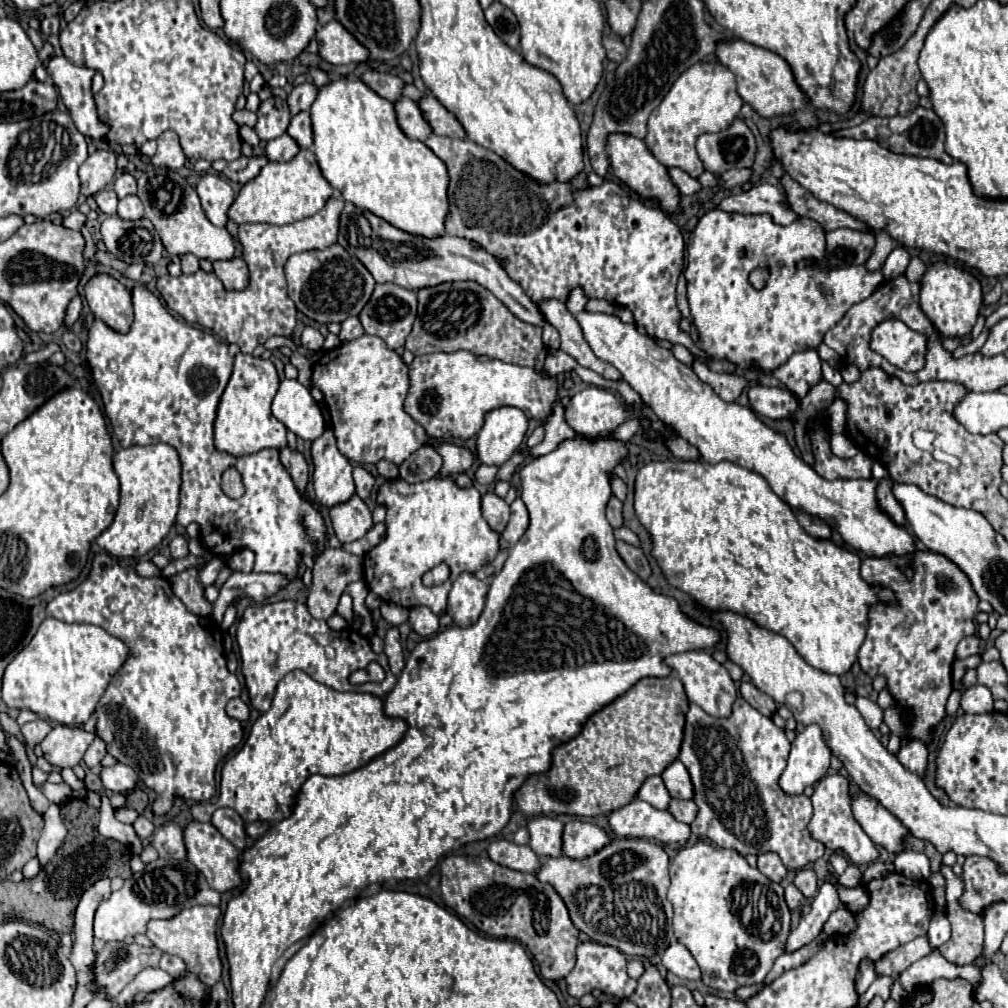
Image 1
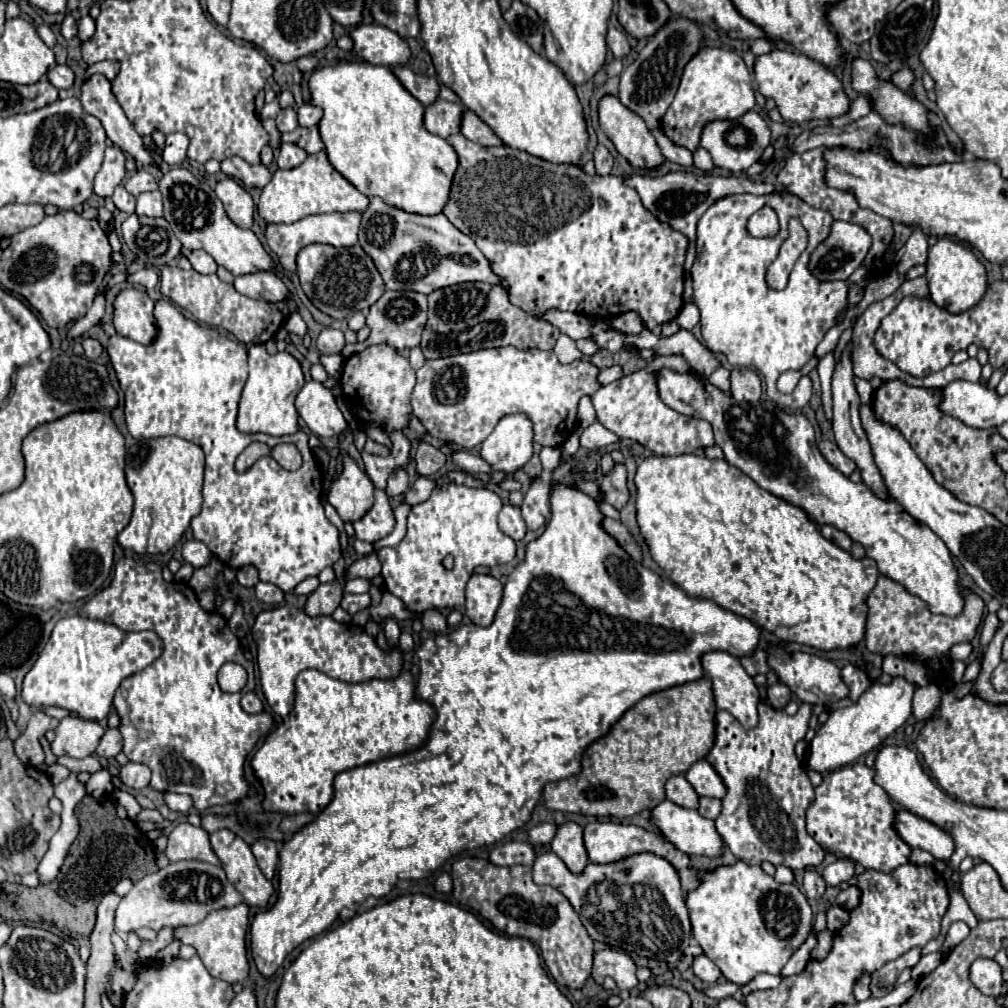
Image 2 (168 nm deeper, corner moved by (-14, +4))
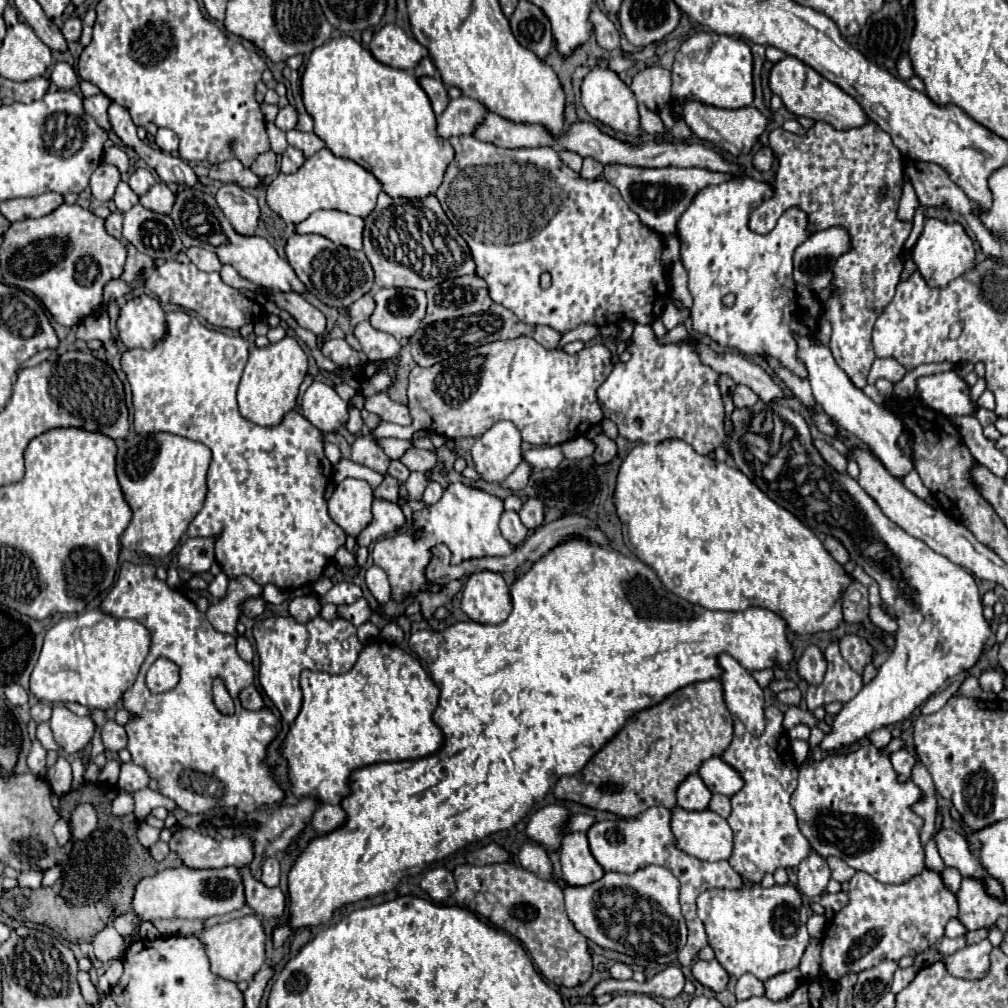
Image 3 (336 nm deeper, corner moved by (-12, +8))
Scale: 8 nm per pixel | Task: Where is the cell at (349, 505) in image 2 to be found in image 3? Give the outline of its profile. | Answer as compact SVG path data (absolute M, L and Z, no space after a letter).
M342 480L328 500L330 518L350 536L358 536L360 530L372 520L372 488L364 480Z

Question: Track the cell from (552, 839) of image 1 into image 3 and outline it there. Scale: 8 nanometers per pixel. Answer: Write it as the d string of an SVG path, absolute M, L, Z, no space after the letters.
M584 832L566 834L562 838L562 848L558 854L562 864L562 876L572 886L586 886L604 874L602 866L588 850L588 840Z

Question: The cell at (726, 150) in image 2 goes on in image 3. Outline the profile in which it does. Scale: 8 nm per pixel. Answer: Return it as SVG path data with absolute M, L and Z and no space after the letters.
M688 102L682 112L682 120L690 126L690 130L704 142L712 142L720 150L732 154L734 158L742 154L750 154L752 148L758 144L758 138L768 126L768 120L762 112L758 112L752 106L738 108L738 110L724 110L724 108L714 108L706 106L702 102Z

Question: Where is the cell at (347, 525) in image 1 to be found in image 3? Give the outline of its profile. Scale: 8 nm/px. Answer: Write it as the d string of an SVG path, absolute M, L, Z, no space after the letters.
M374 498L372 514L374 514L372 522L356 538L358 546L370 546L380 536L394 532L404 524L404 514L402 514L400 506L394 504L394 502L388 502L388 500Z

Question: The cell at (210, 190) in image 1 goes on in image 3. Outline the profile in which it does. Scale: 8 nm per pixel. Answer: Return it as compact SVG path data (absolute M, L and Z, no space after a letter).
M224 184L216 192L216 202L236 232L254 234L260 208L258 200L250 192L246 192L238 184Z

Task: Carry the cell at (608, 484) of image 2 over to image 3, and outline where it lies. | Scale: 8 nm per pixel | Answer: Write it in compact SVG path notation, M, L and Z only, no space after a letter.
M598 434L594 438L596 442L596 452L594 452L594 460L598 464L608 464L610 460L616 458L616 444L606 436L606 434Z

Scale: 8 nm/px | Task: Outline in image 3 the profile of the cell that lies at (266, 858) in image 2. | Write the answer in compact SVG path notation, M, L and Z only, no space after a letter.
M274 856L266 858L262 864L262 882L266 886L278 886L280 882L280 864Z

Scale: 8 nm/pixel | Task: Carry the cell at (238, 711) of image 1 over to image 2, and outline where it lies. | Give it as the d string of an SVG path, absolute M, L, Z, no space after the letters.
M246 692L246 694L242 696L242 710L248 712L248 714L258 714L258 712L262 712L262 702L260 702L260 698L258 698L254 692Z

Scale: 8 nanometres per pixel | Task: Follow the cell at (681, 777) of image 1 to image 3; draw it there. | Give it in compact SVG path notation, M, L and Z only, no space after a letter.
M718 756L708 758L700 766L698 776L706 784L706 788L710 788L710 792L718 792L724 796L734 796L744 786L738 772L734 768L730 768L726 762L722 762L722 758L718 758Z

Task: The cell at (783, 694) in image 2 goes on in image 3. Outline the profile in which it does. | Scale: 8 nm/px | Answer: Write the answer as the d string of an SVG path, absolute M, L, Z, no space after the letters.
M792 688L792 690L782 690L778 694L778 702L790 706L790 704L798 704L800 702L800 690L798 688Z

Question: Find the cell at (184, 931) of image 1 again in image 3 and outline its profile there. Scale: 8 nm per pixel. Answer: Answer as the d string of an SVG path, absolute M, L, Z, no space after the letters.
M248 914L242 918L234 918L228 922L214 924L210 928L200 930L196 936L198 936L198 940L202 940L202 944L206 948L206 956L210 960L212 972L224 980L232 980L232 982L246 980L248 982L264 964L266 934L264 934L262 922L256 914Z

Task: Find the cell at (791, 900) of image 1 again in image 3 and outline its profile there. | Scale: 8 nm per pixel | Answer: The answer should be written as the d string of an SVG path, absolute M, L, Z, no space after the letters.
M810 852L798 866L798 890L810 898L820 896L830 880L830 868L822 856Z

